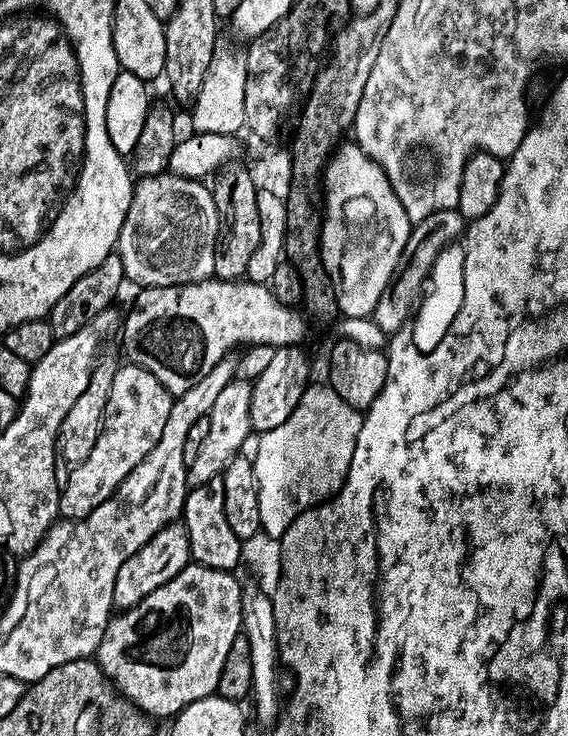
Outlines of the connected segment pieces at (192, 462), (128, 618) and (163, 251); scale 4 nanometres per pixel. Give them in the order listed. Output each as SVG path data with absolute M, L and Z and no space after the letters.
M231 380L224 389L218 393L214 406L208 411L206 425L208 429L200 440L200 445L195 445L188 461L188 487L202 486L202 482L210 482L210 478L223 476L226 466L235 456L241 455L244 443L248 436L253 435L250 422L250 394L252 385L247 380Z
M190 562L174 578L170 578L170 582L166 582L166 586L158 586L158 590L154 590L154 594L146 594L146 598L142 598L142 602L138 602L133 608L125 608L113 615L106 626L104 637L98 646L94 659L108 679L116 685L116 690L121 696L125 696L131 704L137 704L147 716L174 718L183 708L190 706L190 702L198 702L216 692L218 674L222 674L222 665L226 662L226 654L230 650L230 645L234 643L234 638L238 638L242 634L240 627L242 622L242 584L234 577L232 572L214 570L210 566Z
M167 172L162 175L141 177L133 185L130 210L126 210L126 222L122 222L116 252L122 260L125 281L133 280L140 288L182 286L212 276L214 250L216 239L219 237L218 210L214 206L211 187L203 181Z

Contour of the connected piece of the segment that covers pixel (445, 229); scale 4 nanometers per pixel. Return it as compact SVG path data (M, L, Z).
M457 209L440 210L430 214L430 218L422 218L412 225L412 233L402 250L402 258L382 294L378 298L378 306L372 311L371 320L382 326L385 337L392 337L398 330L402 330L409 323L414 309L422 296L422 289L431 274L435 259L443 248L457 243L466 231L466 221Z

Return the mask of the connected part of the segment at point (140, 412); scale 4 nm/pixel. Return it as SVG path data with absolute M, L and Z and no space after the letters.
M124 362L117 367L114 383L110 385L110 398L106 398L106 410L102 418L102 430L98 434L98 442L94 442L94 450L86 454L86 462L71 469L68 479L63 481L60 490L60 516L65 520L81 520L90 514L106 498L110 498L122 486L126 474L138 466L154 450L158 437L166 427L166 418L170 414L173 402L171 396L142 366Z

